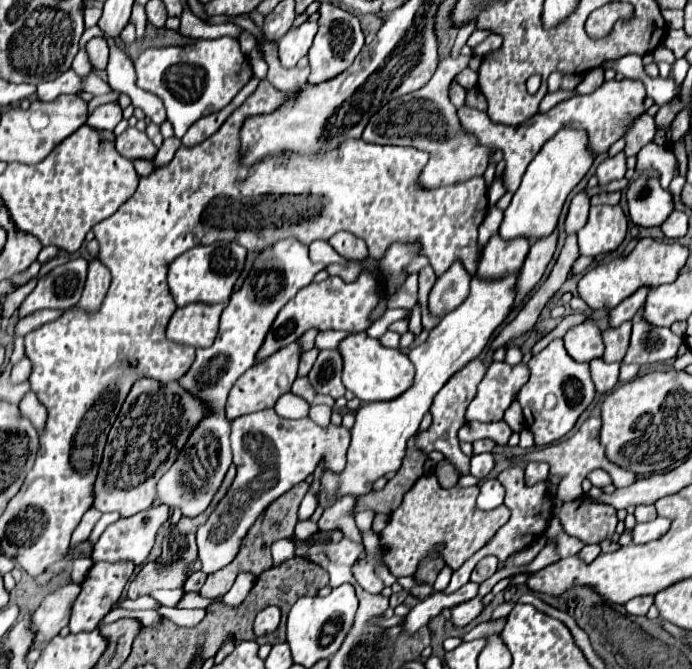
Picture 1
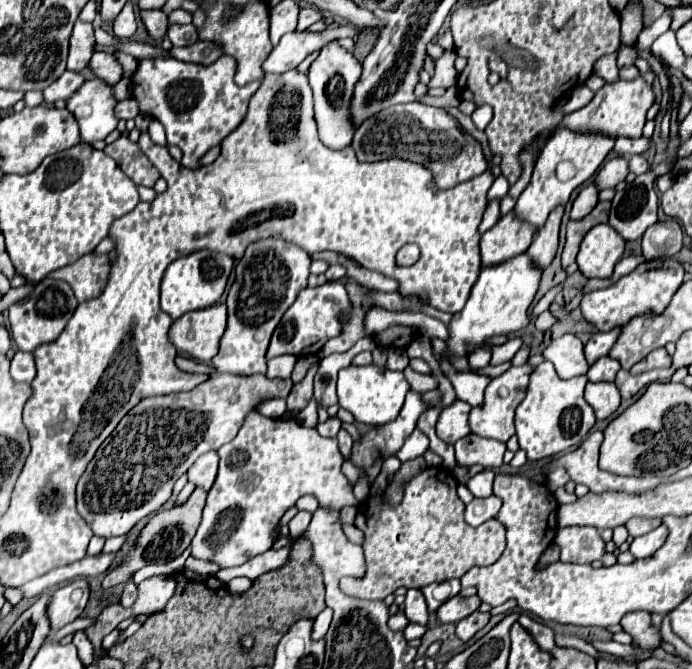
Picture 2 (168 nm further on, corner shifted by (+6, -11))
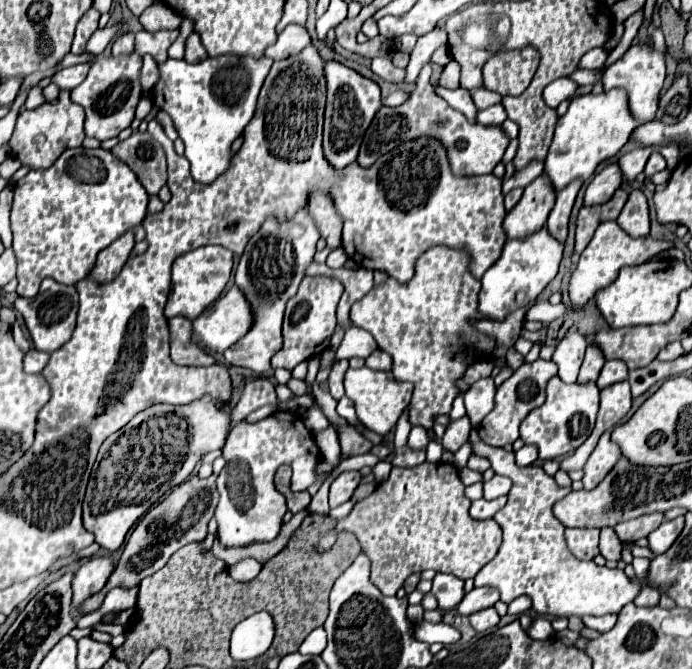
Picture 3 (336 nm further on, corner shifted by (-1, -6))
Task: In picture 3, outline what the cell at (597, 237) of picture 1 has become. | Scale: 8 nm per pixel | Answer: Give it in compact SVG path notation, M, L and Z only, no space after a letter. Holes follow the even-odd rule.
M602 222L598 226L598 230L594 232L590 244L582 252L576 270L572 272L572 278L570 278L572 308L584 306L596 294L596 290L608 286L612 280L616 280L620 268L644 264L650 256L658 254L660 250L668 250L673 247L673 242L652 240L652 238L632 238L616 222Z

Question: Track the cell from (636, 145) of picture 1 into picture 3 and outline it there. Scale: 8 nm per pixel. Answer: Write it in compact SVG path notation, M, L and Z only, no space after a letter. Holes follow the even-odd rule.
M652 152L650 158L648 158L648 162L646 162L644 174L646 174L646 176L652 176L652 174L664 170L664 168L666 168L666 160L664 160L664 156L662 156L660 152Z

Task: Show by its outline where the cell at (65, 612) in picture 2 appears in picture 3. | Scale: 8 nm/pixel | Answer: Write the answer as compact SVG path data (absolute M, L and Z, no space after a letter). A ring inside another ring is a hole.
M94 556L80 566L80 570L74 574L74 580L72 580L72 592L74 592L72 608L74 610L78 610L86 598L102 590L108 576L112 574L112 568L114 566L108 556Z

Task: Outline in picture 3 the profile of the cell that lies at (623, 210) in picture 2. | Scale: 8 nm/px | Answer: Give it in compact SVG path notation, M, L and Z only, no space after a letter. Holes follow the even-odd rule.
M634 188L630 192L628 202L624 204L616 222L630 236L648 236L648 232L650 232L650 210L648 210L648 200L646 200L642 188Z

